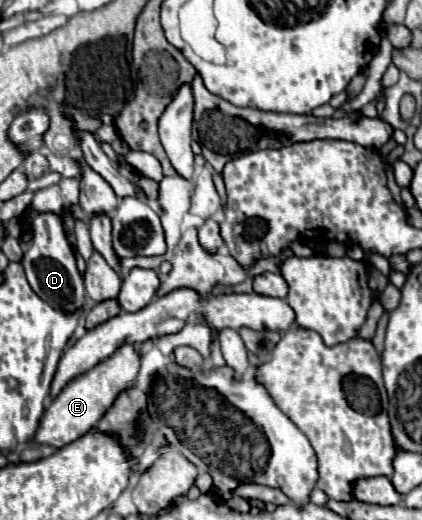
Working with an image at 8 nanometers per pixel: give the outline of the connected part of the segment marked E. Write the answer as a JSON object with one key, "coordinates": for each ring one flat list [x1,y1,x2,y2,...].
{"coordinates":[[122,345,112,357,98,363,90,371,86,371,84,375,72,379,62,389,62,393,56,399,52,399,50,407,46,409,46,413,40,421,40,427,34,435,34,439,38,443,46,443,46,445,52,445,52,447,60,449,60,447,80,439,82,435,86,435,90,429,96,427,100,417,112,407,116,397,122,391,132,389,136,385,136,377,138,377,138,371,140,371,140,361,142,361,142,357,134,349,134,345]]}

